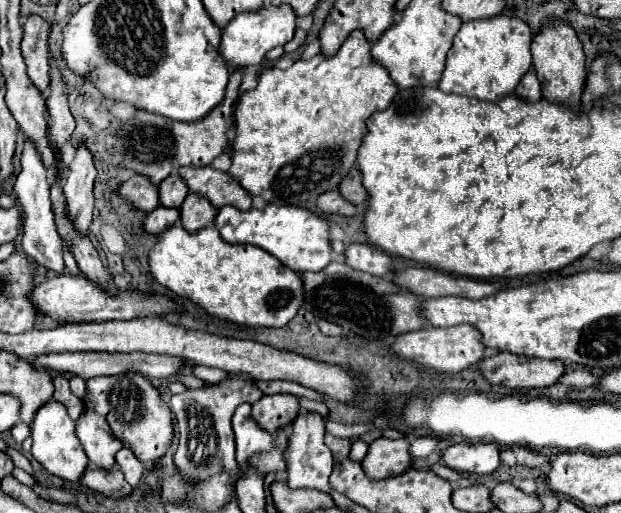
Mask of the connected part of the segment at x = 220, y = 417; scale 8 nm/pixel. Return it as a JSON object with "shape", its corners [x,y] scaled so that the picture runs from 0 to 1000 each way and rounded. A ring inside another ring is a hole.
{"shape":[[[374,725],[351,749],[335,749],[316,760],[296,760],[274,780],[280,815],[290,838],[290,865],[280,885],[283,916],[306,936],[325,936],[348,920],[380,920],[380,865],[374,842],[374,807],[390,784],[412,784],[425,768],[415,760],[412,741],[393,725]]]}

